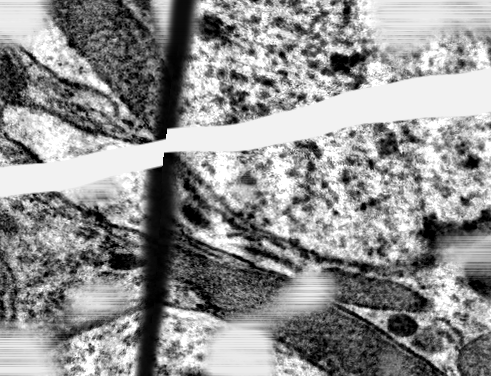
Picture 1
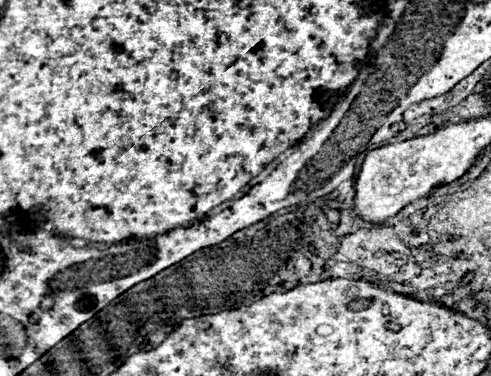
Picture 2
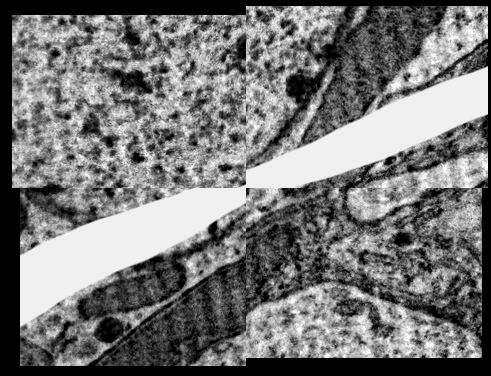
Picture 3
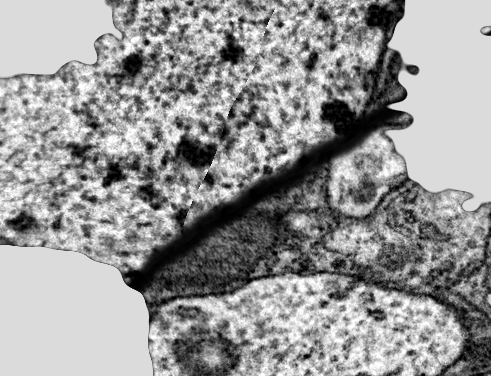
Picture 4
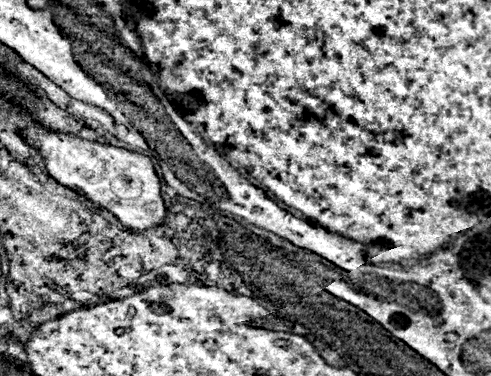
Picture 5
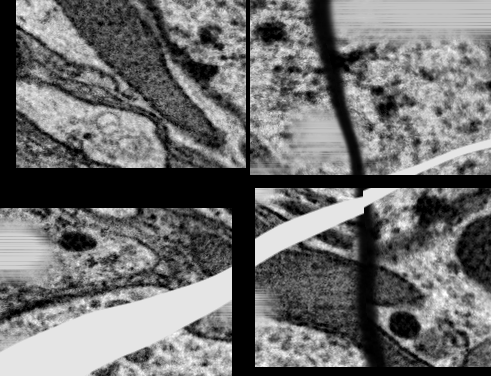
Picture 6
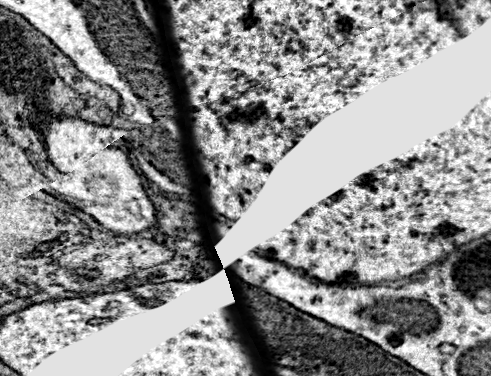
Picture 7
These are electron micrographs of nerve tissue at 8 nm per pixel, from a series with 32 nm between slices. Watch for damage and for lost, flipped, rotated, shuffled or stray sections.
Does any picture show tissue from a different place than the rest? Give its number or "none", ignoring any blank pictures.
none

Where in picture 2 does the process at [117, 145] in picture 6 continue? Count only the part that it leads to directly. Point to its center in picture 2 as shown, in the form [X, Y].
[412, 170]

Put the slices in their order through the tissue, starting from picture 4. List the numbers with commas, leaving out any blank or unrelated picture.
4, 7, 5, 2, 3, 1, 6

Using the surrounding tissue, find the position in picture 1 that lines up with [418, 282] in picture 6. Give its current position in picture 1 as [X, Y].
[422, 291]

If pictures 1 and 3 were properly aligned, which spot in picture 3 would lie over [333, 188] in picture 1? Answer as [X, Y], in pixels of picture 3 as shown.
[148, 168]

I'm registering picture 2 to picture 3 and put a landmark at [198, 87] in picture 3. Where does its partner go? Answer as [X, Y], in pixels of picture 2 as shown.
[182, 95]

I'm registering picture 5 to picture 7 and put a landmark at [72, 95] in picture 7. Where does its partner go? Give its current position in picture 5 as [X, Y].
[69, 119]

